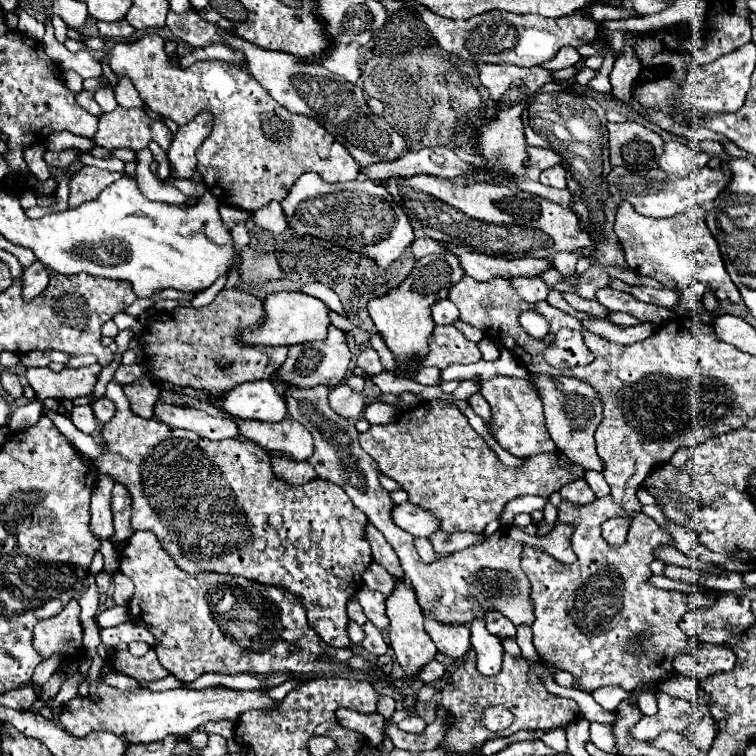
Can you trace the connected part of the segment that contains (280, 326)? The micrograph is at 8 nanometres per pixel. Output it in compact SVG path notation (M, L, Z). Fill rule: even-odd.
M272 293L264 299L266 309L266 321L264 325L244 331L240 335L240 341L246 345L296 345L306 341L324 341L330 327L330 309L316 297L306 293Z

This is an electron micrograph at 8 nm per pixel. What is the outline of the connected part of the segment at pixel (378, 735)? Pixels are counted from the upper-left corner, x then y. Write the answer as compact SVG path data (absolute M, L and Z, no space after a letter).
M338 709L336 719L344 727L360 731L372 745L378 747L378 743L382 743L382 737L384 737L384 733L382 733L384 731L384 717L382 715L378 715L378 713L362 715L352 709Z

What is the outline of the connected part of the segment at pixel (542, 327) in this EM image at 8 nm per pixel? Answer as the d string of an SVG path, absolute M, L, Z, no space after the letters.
M526 311L526 313L522 313L520 315L520 323L522 323L522 327L532 335L532 337L536 337L536 339L544 339L546 335L548 335L548 321L544 319L544 317L540 317L538 313L534 313L534 311Z

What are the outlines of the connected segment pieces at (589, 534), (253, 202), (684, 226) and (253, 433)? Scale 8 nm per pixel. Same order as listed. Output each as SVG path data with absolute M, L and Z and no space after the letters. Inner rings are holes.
M610 495L602 499L594 499L592 503L586 503L586 505L574 505L572 501L562 499L558 507L558 519L552 525L548 525L542 519L536 525L538 527L536 537L544 537L558 524L572 524L574 526L571 538L572 548L578 555L578 561L572 565L562 565L552 555L536 547L526 547L522 551L522 569L530 579L530 601L532 601L534 615L536 615L532 623L534 647L556 669L572 673L578 685L588 693L604 685L620 685L626 691L634 691L644 683L658 683L658 681L670 679L674 675L674 669L672 669L674 657L692 649L692 641L684 633L680 633L680 627L678 627L682 613L686 613L686 609L712 609L714 605L714 599L708 599L708 597L686 595L678 591L664 591L664 589L656 589L654 585L650 585L650 577L652 577L650 563L656 559L654 549L662 545L674 545L674 541L648 515L628 513L630 529L628 529L626 541L618 547L610 547L600 535L600 525L612 517L624 517L624 515L626 511L618 503L614 503ZM634 633L642 639L642 647L644 647L638 655L624 651L628 637Z
M146 33L144 37L132 43L118 41L112 49L106 51L102 61L104 59L108 59L108 65L116 77L124 75L130 77L142 101L154 113L170 117L178 125L192 121L202 111L212 113L214 117L212 133L196 151L198 159L196 171L202 175L204 185L220 203L254 213L266 207L270 201L282 201L292 189L294 181L306 171L318 173L324 181L348 181L356 179L360 173L360 165L352 159L348 149L342 143L338 143L316 119L290 113L286 107L276 103L270 97L270 93L246 69L242 69L236 63L216 59L216 61L198 61L182 69L178 65L178 57L168 57L168 53L164 51L164 39L158 33Z
M622 201L616 213L614 233L622 243L628 265L632 265L636 273L654 277L666 289L678 289L678 291L684 291L692 285L692 281L698 281L712 291L716 289L726 291L728 299L734 303L740 301L740 293L732 285L728 271L724 269L720 249L706 227L704 209L688 209L678 217L670 219L652 219L636 213L628 201Z
M286 417L280 423L260 423L260 421L238 421L240 435L246 439L252 439L264 449L276 449L290 453L296 461L306 461L312 455L314 441L310 431Z

